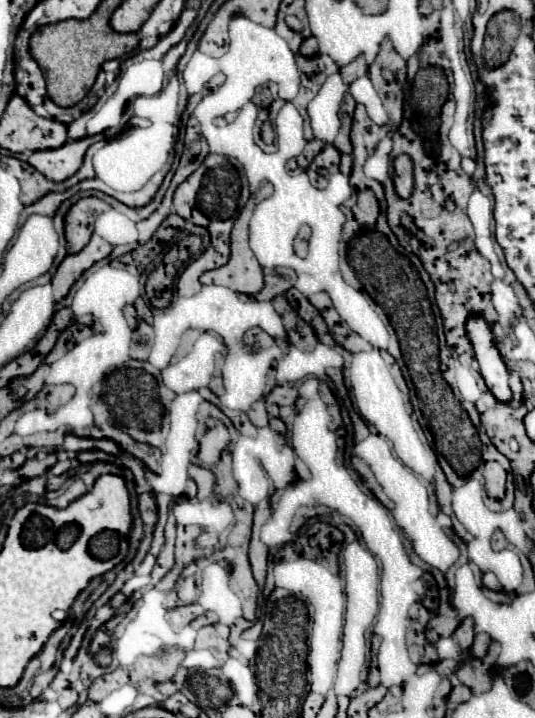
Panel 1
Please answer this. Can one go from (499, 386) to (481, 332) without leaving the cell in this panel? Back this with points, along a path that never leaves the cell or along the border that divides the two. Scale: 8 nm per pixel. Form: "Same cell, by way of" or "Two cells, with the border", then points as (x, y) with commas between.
Same cell, by way of (496, 379)

